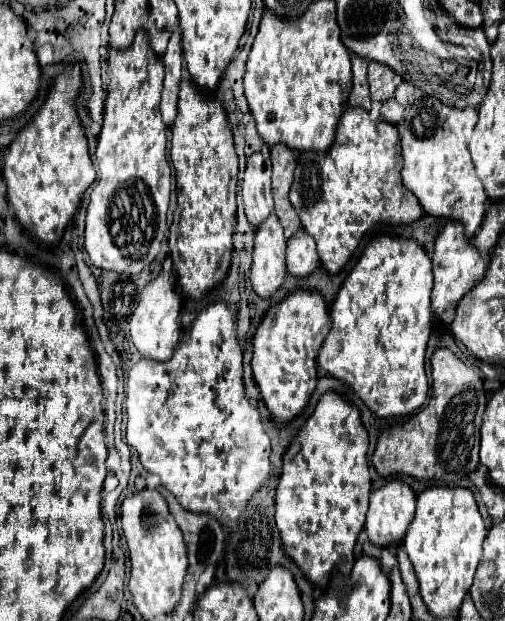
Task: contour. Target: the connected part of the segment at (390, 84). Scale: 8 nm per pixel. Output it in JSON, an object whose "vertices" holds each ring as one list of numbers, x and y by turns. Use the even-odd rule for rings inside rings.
{"vertices":[[369,63,369,85,371,85,371,101,387,101,393,97,395,89,401,83,401,75,393,69,387,69,379,63]]}

